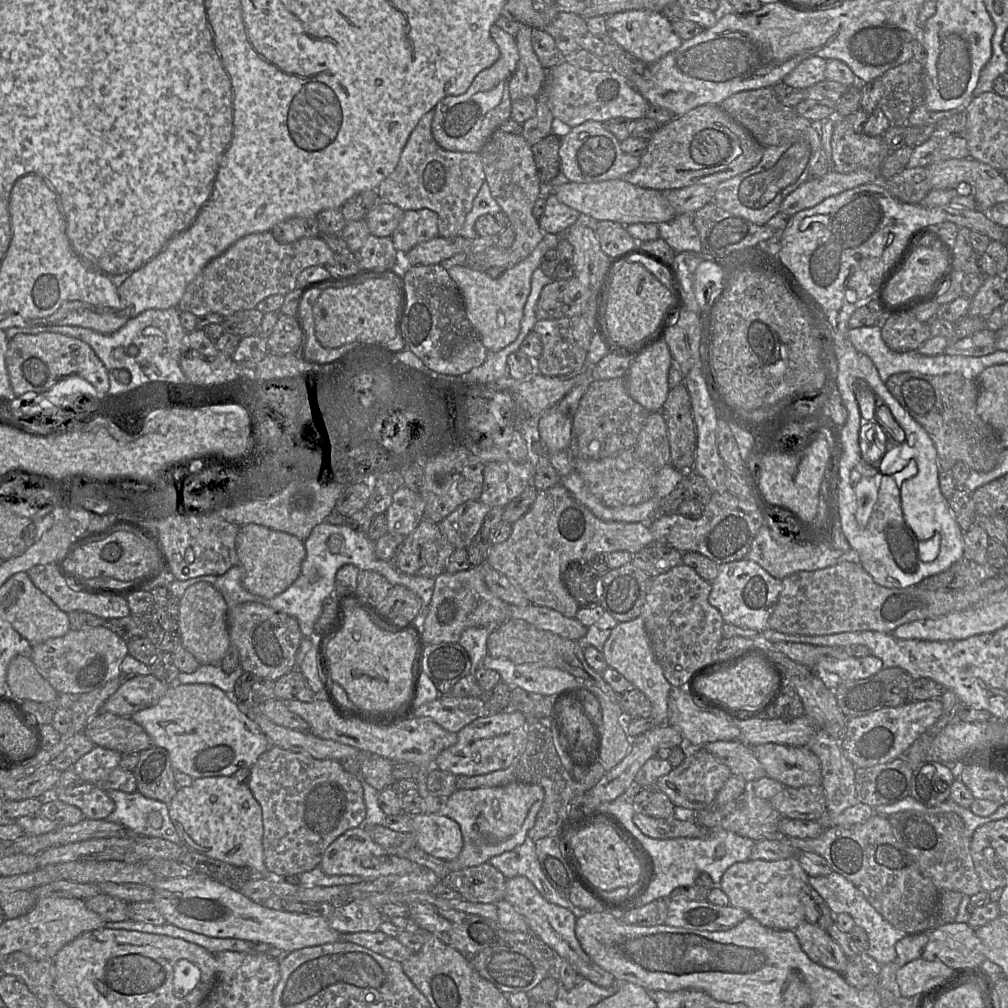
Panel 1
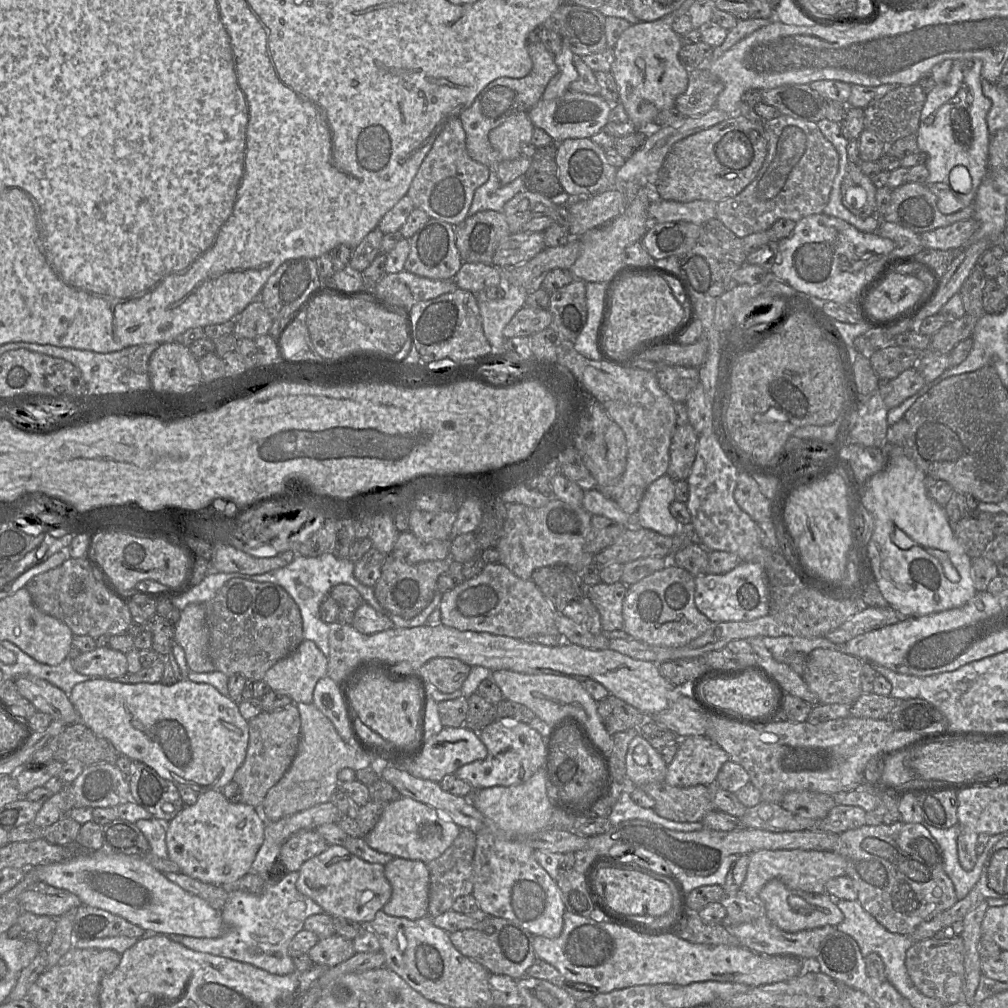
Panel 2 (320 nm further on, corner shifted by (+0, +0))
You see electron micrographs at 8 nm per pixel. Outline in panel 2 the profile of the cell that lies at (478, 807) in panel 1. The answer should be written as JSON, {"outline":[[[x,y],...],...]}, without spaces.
{"outline":[[[328,846],[323,853],[304,862],[298,873],[297,890],[321,906],[324,913],[361,925],[370,924],[392,895],[391,885],[384,874],[384,865],[368,863],[344,846]]]}

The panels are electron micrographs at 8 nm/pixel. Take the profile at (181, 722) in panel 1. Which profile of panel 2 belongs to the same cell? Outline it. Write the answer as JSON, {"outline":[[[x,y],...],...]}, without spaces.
{"outline":[[[93,678],[75,685],[69,695],[78,721],[96,735],[107,739],[120,755],[140,761],[177,787],[189,787],[198,793],[221,791],[245,760],[248,721],[239,712],[239,703],[223,696],[210,684],[182,679],[172,685],[162,683],[126,684],[106,678]]]}

